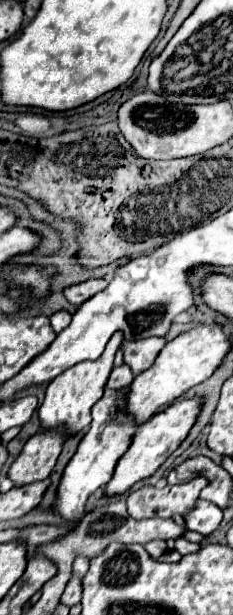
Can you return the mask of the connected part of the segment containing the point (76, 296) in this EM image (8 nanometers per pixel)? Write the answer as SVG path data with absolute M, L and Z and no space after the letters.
M87 280L83 284L77 284L77 286L71 286L65 290L65 298L77 308L81 306L87 298L91 298L91 294L97 294L99 290L105 290L107 288L107 280Z

